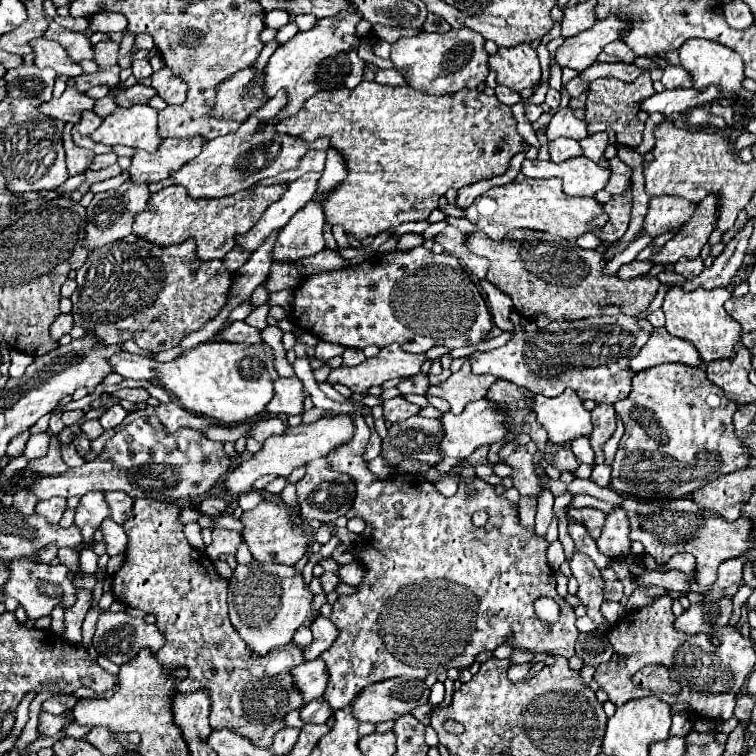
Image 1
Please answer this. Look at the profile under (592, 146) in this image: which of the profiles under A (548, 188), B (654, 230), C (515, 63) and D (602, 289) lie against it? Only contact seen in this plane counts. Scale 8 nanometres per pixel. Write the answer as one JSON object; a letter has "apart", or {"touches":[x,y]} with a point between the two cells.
{"A":"apart","B":"apart","C":"apart","D":"apart"}

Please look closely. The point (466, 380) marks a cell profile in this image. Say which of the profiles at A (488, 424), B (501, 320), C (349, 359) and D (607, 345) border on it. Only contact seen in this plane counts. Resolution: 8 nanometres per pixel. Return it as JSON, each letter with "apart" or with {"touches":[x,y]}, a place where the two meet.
{"A":{"touches":[465,406]},"B":"apart","C":"apart","D":{"touches":[473,371]}}

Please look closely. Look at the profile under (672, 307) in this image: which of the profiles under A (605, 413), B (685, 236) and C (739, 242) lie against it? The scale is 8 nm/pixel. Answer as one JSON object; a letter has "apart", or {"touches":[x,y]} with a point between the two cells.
{"A":"apart","B":"apart","C":{"touches":[701,287]}}

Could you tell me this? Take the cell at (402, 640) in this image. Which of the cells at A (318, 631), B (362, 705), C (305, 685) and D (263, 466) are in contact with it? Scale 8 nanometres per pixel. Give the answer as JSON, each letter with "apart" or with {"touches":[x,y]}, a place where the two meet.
{"A":{"touches":[335,637]},"B":{"touches":[384,680]},"C":{"touches":[326,676]},"D":{"touches":[348,440]}}

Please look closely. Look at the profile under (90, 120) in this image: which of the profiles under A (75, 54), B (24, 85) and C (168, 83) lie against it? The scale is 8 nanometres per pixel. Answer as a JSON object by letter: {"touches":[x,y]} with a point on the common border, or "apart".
{"A":"apart","B":"apart","C":"apart"}

